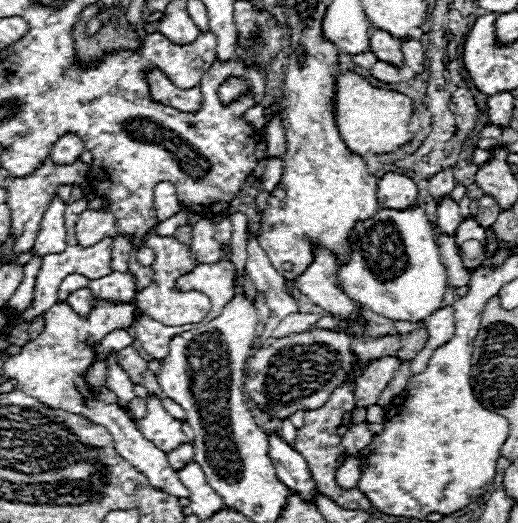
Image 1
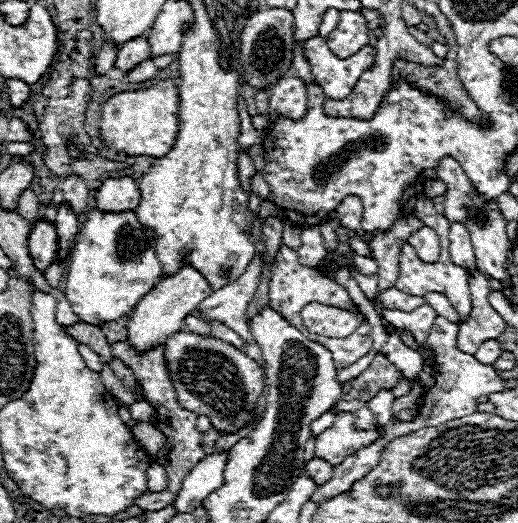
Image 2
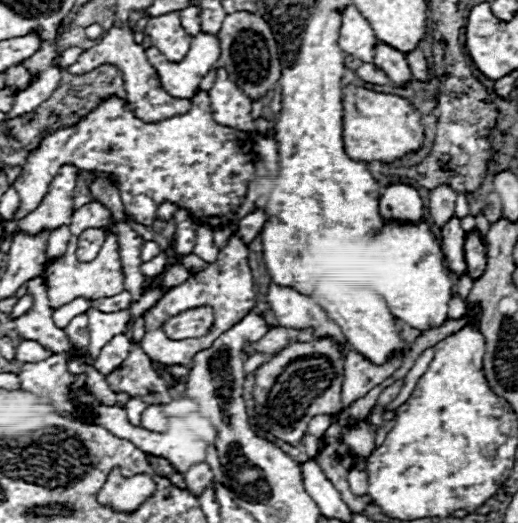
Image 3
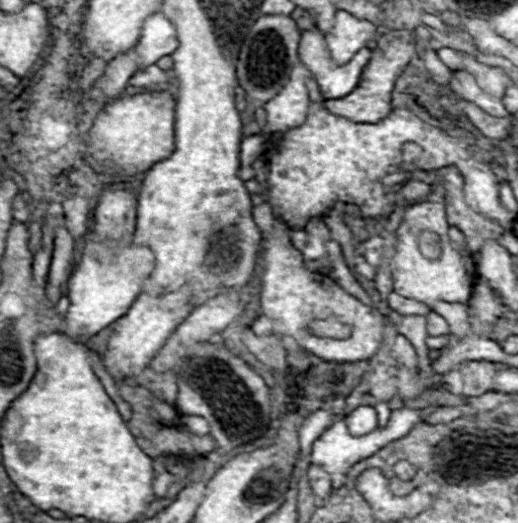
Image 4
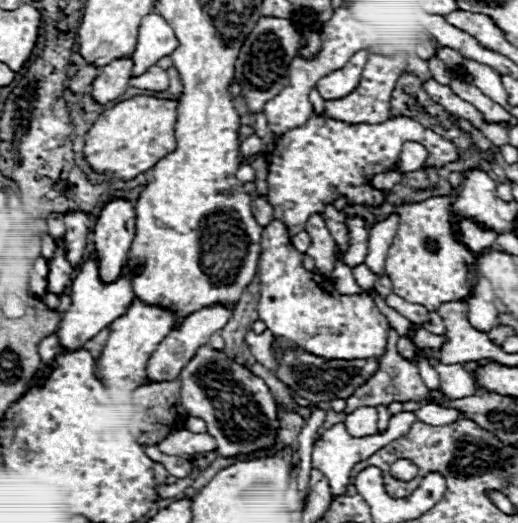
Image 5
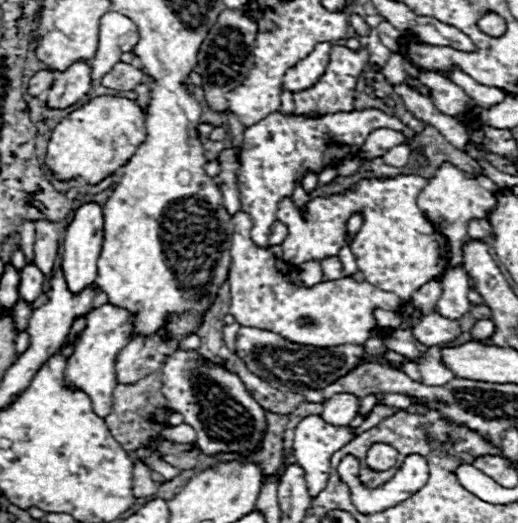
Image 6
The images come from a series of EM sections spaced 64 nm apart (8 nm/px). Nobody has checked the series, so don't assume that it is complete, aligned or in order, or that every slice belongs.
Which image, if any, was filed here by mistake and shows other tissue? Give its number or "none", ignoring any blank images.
none

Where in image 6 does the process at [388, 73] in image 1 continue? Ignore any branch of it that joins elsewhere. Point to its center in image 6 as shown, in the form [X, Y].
[123, 77]

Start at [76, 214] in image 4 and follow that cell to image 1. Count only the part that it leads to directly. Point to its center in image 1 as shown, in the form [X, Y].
[442, 182]

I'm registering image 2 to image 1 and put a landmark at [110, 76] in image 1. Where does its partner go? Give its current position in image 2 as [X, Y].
[413, 89]

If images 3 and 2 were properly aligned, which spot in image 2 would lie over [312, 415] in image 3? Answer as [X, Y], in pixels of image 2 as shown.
[205, 415]

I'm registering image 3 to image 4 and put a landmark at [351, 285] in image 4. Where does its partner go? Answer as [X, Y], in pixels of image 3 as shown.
[166, 285]

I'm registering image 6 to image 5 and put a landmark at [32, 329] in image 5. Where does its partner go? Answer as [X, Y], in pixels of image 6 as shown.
[6, 329]

